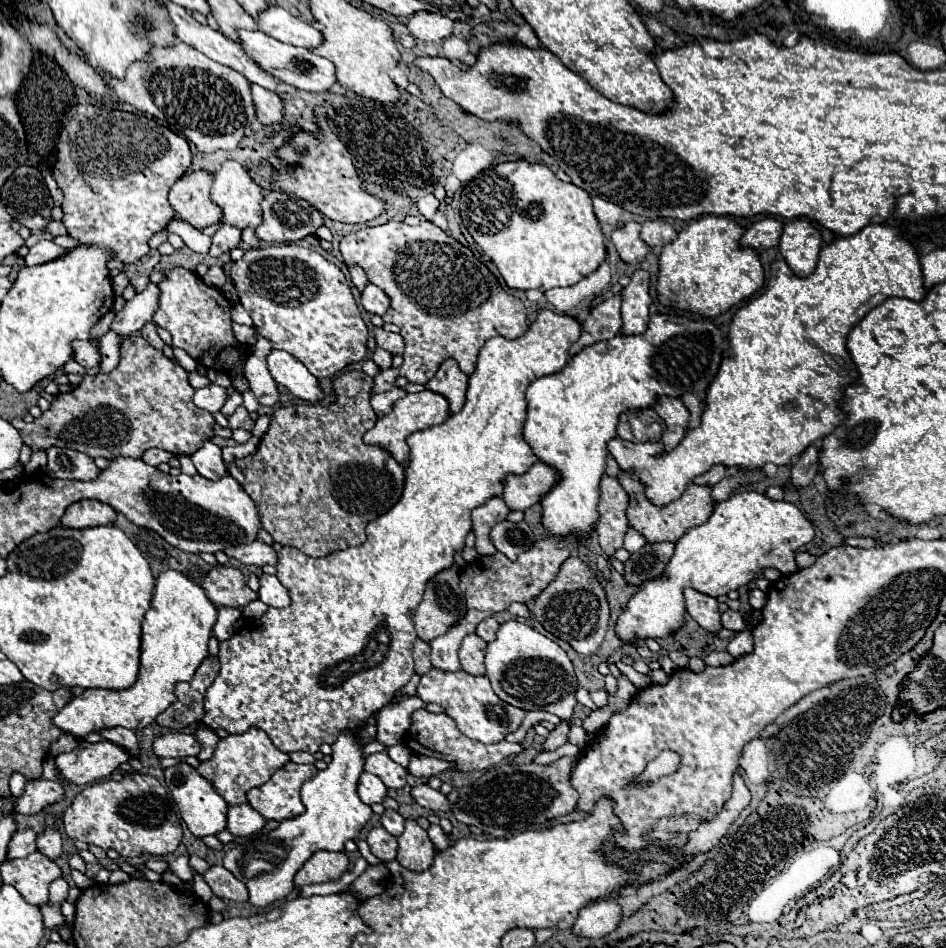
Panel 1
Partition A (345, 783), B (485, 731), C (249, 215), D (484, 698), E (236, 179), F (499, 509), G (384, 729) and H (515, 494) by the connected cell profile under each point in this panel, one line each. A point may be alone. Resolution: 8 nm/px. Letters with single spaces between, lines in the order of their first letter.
A
B D
C E
F
G
H

